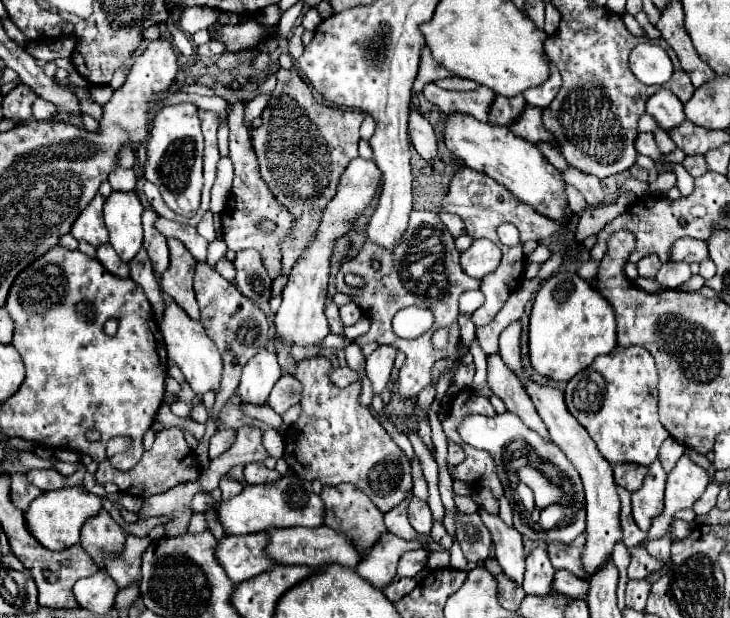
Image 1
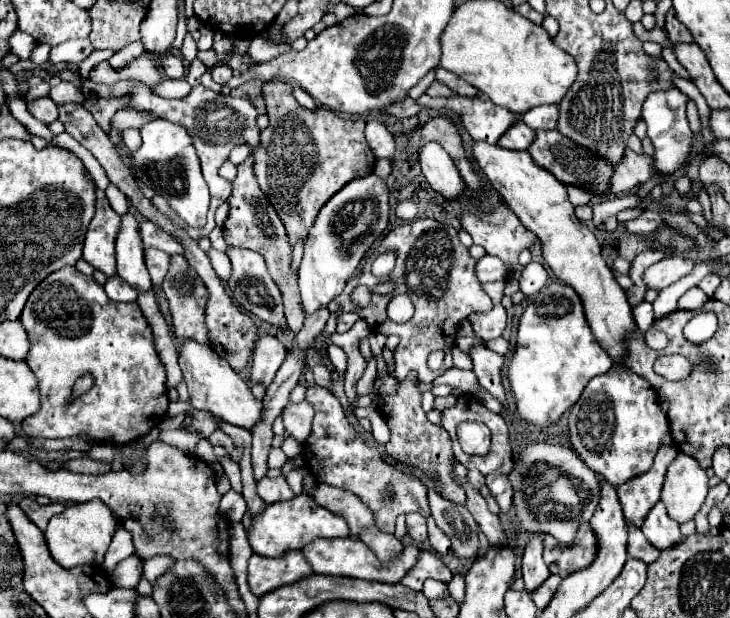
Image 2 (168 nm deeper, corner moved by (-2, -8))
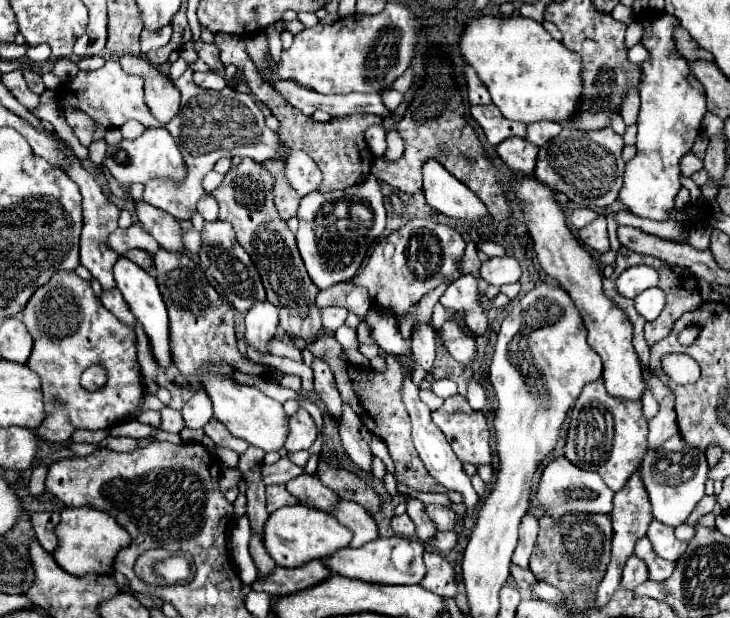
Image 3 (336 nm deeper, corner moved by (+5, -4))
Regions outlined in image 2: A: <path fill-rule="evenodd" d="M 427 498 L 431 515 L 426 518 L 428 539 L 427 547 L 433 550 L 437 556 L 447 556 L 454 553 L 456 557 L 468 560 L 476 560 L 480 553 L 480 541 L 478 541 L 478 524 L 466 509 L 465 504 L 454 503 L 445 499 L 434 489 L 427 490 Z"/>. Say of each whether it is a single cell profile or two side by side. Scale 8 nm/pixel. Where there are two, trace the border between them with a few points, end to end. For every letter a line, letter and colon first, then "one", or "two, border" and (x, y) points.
A: two, border (431, 514), (435, 524), (449, 539), (453, 552)

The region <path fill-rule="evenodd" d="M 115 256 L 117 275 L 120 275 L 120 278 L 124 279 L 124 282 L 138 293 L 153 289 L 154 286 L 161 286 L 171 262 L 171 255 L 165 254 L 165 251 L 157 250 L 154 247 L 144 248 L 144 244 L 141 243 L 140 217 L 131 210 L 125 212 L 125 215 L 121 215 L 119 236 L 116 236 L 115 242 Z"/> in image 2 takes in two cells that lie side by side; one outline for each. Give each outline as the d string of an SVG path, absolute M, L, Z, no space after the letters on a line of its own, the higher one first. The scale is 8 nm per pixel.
M129 210L125 215L121 215L119 236L116 236L117 275L138 293L154 287L146 268L144 252L140 235L140 217Z
M152 247L145 249L144 260L153 286L161 286L170 267L171 255Z

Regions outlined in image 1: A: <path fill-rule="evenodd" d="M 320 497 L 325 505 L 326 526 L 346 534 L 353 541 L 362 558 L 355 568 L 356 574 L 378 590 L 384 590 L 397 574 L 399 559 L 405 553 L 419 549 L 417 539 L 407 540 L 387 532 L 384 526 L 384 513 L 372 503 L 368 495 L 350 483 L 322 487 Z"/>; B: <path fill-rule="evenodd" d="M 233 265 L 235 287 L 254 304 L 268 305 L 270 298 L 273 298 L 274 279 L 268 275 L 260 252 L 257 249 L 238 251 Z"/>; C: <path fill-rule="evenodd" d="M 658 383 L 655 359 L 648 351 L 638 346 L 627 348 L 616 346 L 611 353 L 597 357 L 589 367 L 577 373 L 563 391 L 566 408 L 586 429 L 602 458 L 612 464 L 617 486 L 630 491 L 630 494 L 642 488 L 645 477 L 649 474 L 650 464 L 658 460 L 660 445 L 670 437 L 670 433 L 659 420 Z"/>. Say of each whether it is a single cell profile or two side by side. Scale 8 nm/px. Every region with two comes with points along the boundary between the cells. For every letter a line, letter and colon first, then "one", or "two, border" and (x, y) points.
A: two, border (386, 532), (377, 539), (362, 557)
B: one
C: two, border (613, 466), (617, 462), (635, 462), (639, 465), (648, 466)

